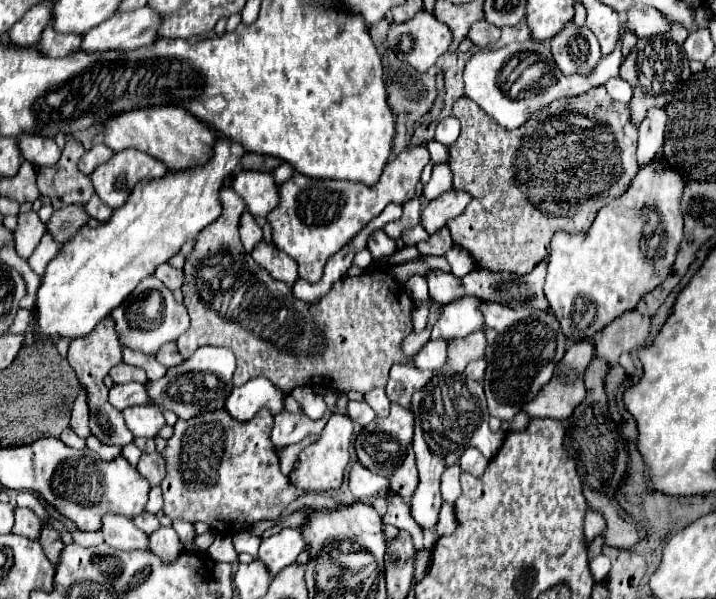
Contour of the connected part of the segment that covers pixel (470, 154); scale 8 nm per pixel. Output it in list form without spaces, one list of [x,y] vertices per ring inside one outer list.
[[[604,85],[592,87],[576,97],[558,99],[542,111],[554,111],[554,115],[542,117],[536,111],[522,127],[506,131],[468,97],[460,97],[452,107],[452,117],[460,121],[462,131],[460,137],[448,145],[448,167],[454,175],[454,189],[470,193],[472,201],[466,205],[466,211],[450,219],[446,227],[454,243],[464,247],[480,269],[492,273],[508,271],[514,275],[530,273],[536,263],[548,257],[550,239],[556,231],[584,233],[590,229],[596,213],[622,195],[640,169],[636,161],[638,129],[630,119],[630,109],[614,103]]]

